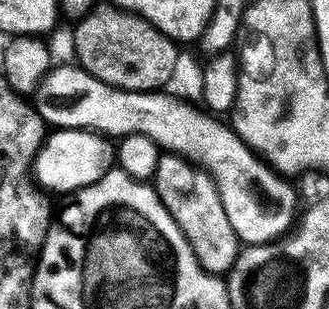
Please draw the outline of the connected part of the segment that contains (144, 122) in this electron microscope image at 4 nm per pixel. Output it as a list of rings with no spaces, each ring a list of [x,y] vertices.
[[[53,66],[48,76],[37,88],[36,98],[38,99],[34,101],[34,108],[43,117],[45,124],[69,131],[95,131],[105,137],[145,135],[167,152],[179,153],[200,164],[216,182],[216,188],[222,197],[222,209],[226,209],[226,218],[230,220],[230,225],[234,225],[234,233],[240,239],[241,244],[271,243],[293,230],[298,213],[296,217],[296,191],[288,184],[291,182],[280,172],[273,171],[267,162],[257,155],[255,150],[225,122],[224,124],[219,123],[216,120],[219,118],[203,110],[200,112],[188,103],[179,103],[178,100],[168,95],[160,95],[164,93],[143,89],[125,89],[120,85],[103,83],[101,79],[85,71],[83,67],[71,66]]]

